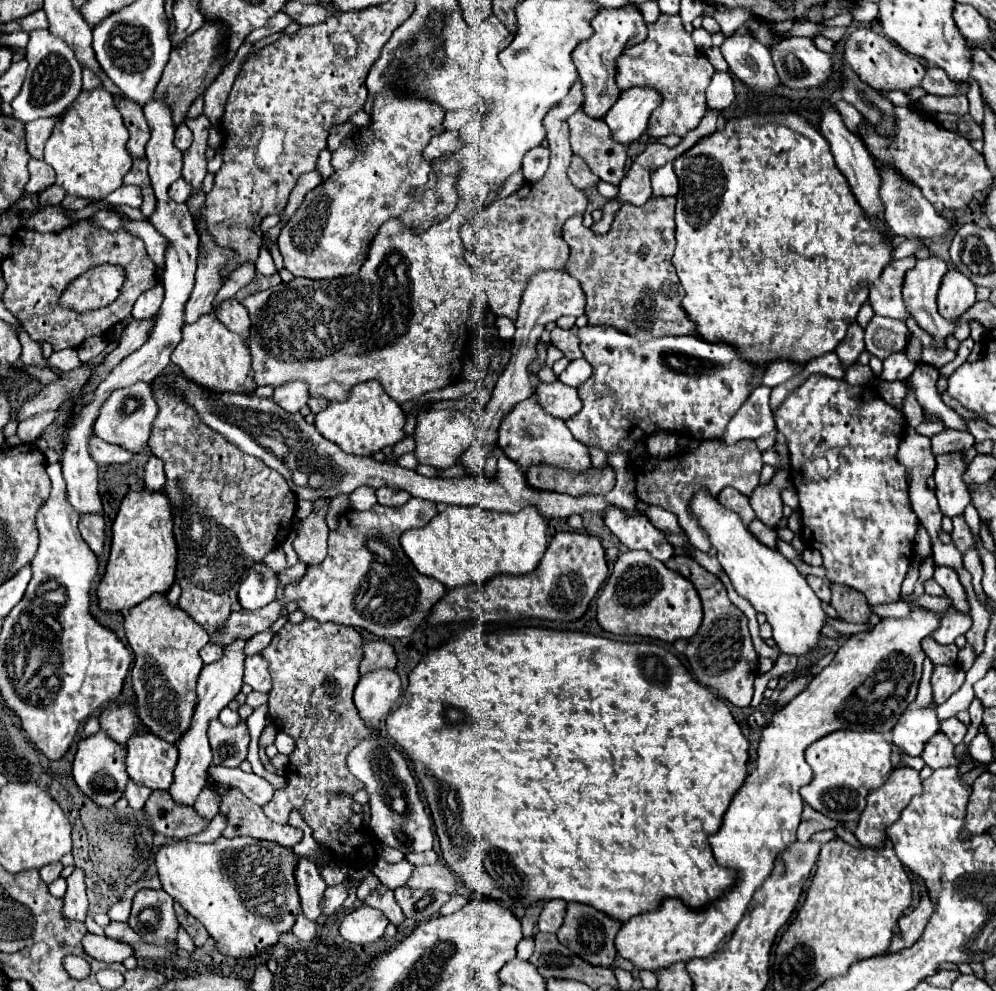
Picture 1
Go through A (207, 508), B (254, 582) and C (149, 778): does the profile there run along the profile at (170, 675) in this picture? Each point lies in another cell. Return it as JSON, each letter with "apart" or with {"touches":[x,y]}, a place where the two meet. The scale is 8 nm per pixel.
{"A":{"touches":[194,619]},"B":"apart","C":{"touches":[162,737]}}

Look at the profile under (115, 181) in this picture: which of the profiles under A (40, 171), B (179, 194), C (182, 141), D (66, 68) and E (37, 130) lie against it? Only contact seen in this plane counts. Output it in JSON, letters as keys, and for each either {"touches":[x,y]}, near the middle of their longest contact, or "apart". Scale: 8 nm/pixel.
{"A":{"touches":[51,167]},"B":"apart","C":"apart","D":{"touches":[71,102]},"E":{"touches":[49,136]}}

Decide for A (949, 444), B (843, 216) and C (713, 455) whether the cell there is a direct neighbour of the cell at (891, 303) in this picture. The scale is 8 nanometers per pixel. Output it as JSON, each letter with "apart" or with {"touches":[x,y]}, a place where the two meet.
{"A":"apart","B":{"touches":[875,278]},"C":"apart"}

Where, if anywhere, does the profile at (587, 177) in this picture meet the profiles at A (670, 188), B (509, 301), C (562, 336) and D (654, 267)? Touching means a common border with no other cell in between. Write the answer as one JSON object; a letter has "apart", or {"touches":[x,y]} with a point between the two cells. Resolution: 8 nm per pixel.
{"A":"apart","B":{"touches":[569,176]},"C":"apart","D":"apart"}

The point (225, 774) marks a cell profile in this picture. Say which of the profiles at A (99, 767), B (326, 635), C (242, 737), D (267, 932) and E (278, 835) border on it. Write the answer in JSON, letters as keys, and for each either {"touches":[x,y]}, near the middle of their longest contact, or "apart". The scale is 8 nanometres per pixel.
{"A":"apart","B":{"touches":[270,799]},"C":{"touches":[225,764]},"D":"apart","E":{"touches":[239,791]}}

